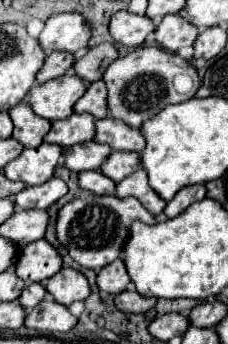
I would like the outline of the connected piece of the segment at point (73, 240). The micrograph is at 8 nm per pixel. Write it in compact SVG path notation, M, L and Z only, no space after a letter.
M82 196L68 204L64 204L58 212L56 220L56 238L58 242L68 248L68 254L74 262L84 268L100 270L106 264L120 258L124 248L124 240L128 240L128 226L132 220L142 222L156 222L154 216L138 202L138 200L118 200L116 196Z

